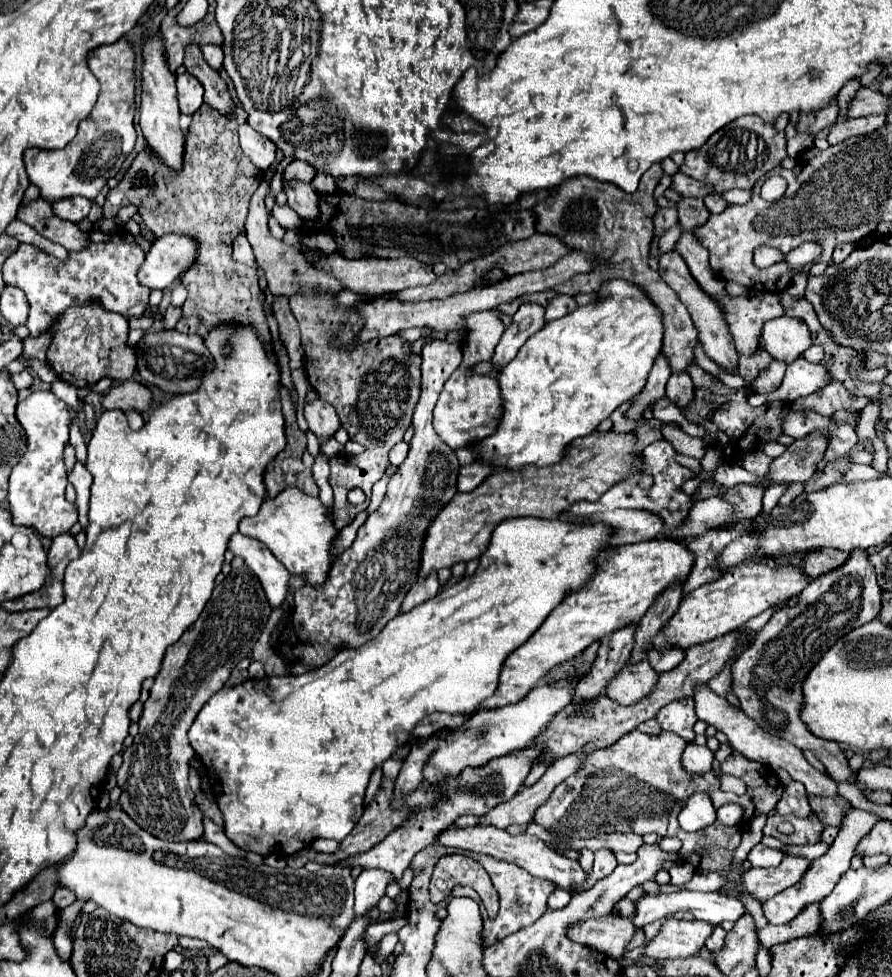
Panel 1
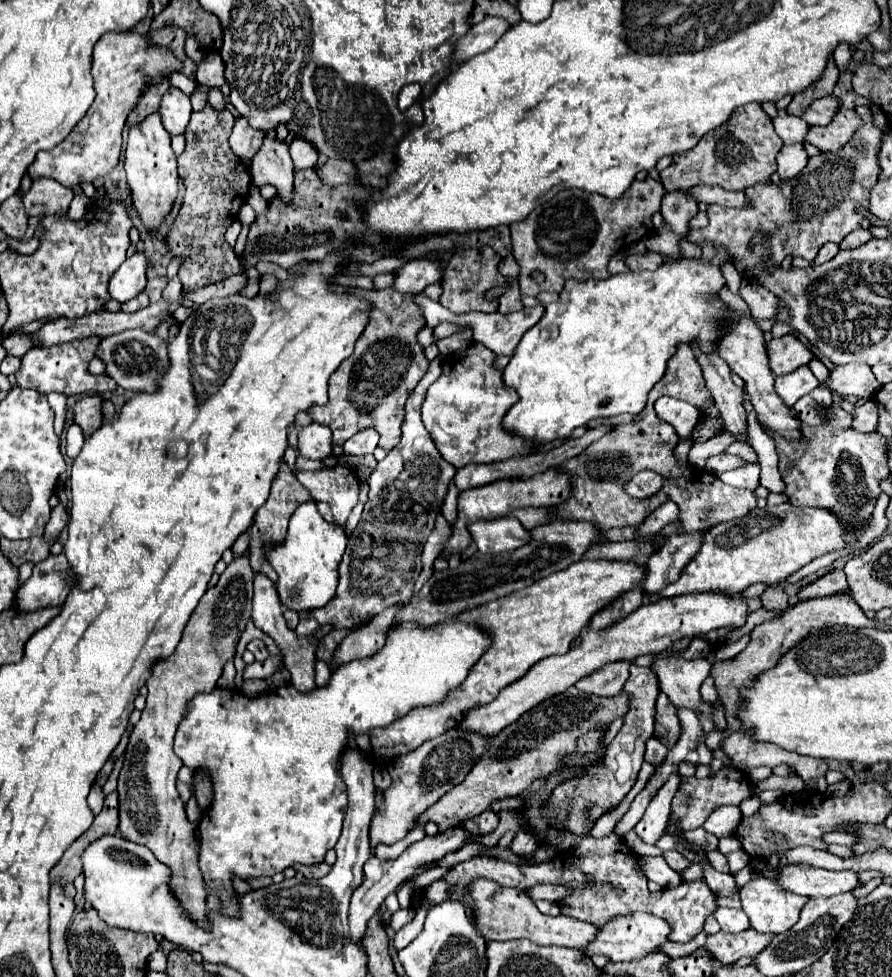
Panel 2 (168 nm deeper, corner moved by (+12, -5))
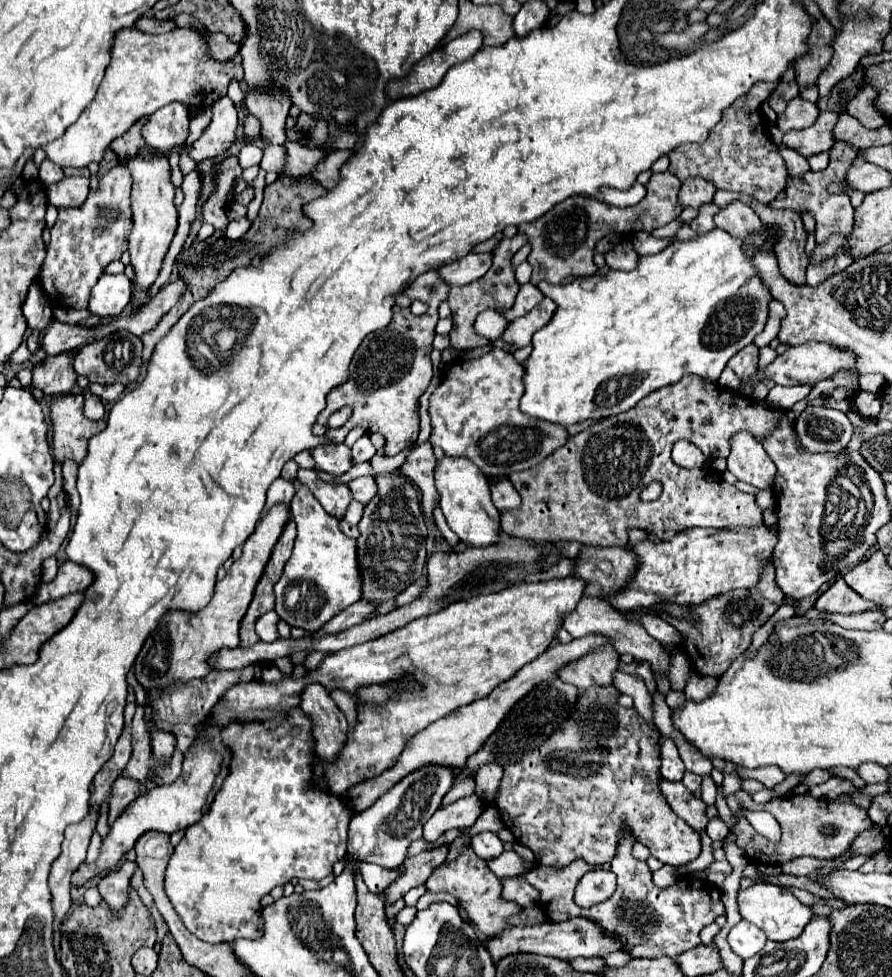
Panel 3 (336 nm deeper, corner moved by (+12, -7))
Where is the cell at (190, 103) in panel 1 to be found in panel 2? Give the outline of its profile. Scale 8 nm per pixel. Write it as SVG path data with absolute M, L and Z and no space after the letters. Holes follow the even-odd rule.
M171 86L161 100L159 112L169 134L183 134L191 116L191 100L179 88Z

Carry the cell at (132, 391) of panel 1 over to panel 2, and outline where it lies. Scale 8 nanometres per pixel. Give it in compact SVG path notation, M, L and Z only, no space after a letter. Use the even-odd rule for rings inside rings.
M85 394L83 400L79 400L75 404L75 416L73 416L73 422L79 424L83 428L83 434L85 438L89 438L103 422L101 418L101 406L103 406L103 396L99 394Z

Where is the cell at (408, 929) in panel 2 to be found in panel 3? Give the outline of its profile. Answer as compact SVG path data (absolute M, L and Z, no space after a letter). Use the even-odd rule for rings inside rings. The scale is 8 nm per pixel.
M469 844L463 846L461 854L453 862L445 862L445 864L439 864L433 868L433 872L427 880L427 890L453 894L459 900L459 906L463 906L467 910L469 918L473 918L475 928L483 936L493 936L493 934L499 934L501 930L509 928L507 918L511 914L519 912L517 904L501 900L501 880L489 870L485 860L481 860L481 858L477 858L477 854L473 854Z

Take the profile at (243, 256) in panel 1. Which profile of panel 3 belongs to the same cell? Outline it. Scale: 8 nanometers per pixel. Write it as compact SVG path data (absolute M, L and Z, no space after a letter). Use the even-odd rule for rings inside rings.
M235 218L235 220L229 222L229 226L225 230L225 236L231 238L231 240L237 240L237 238L241 238L249 230L249 226L251 226L249 218Z

